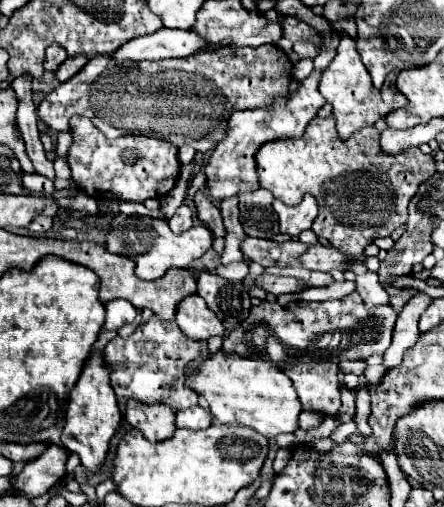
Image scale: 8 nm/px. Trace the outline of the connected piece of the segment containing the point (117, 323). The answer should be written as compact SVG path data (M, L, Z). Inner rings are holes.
M112 299L106 303L106 323L104 329L112 329L118 331L120 327L134 323L136 319L136 309L134 305L130 305L130 301L124 299Z

